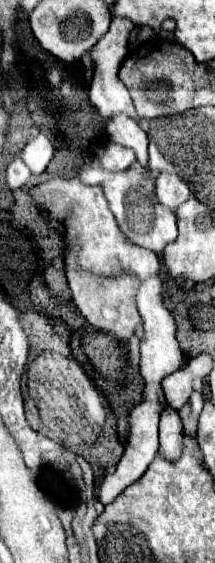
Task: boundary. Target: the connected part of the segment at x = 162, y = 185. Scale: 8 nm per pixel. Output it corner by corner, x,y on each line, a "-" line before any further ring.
159,173
155,181
155,195
169,211
177,211
177,207
189,199
191,191
175,173

